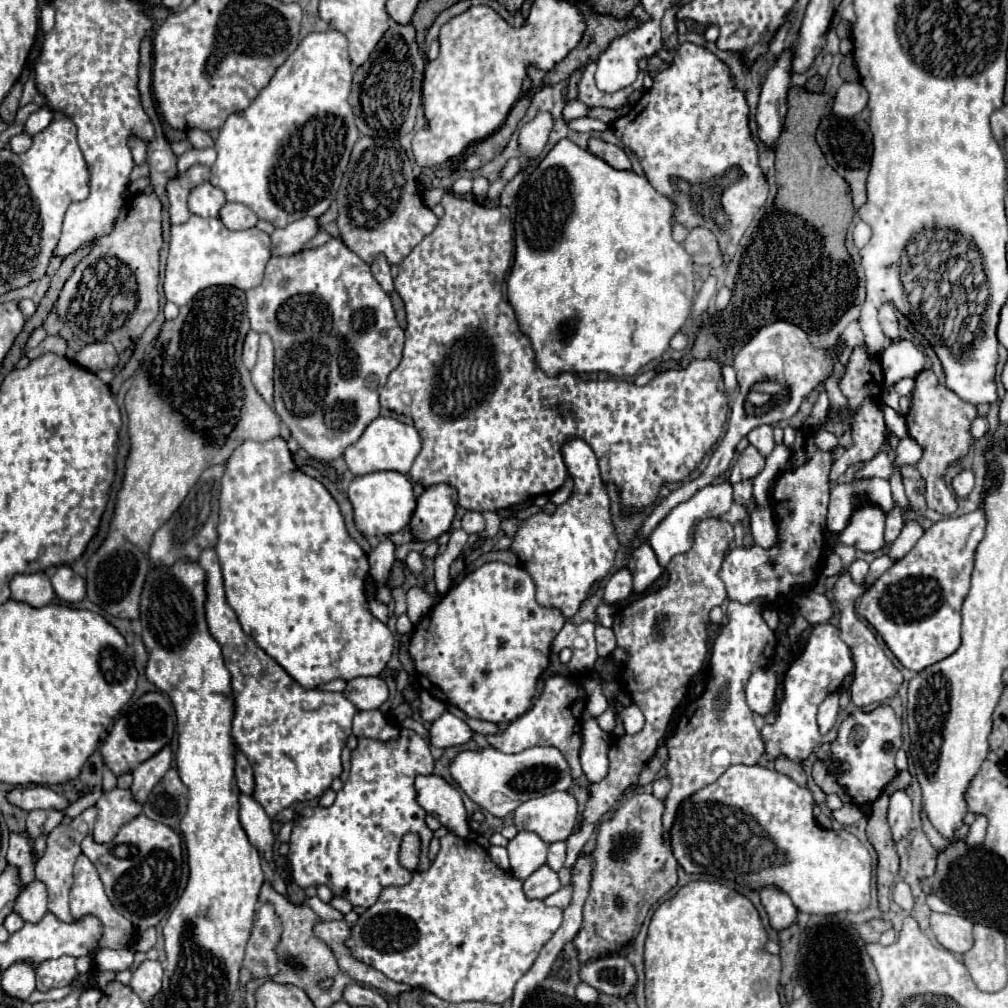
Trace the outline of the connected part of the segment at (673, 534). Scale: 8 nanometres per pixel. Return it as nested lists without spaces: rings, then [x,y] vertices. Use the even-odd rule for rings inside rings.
[[[723,481],[723,483],[713,483],[713,485],[707,485],[705,489],[701,489],[697,495],[693,495],[689,501],[677,505],[657,527],[655,531],[651,533],[649,537],[649,545],[651,549],[655,551],[655,557],[659,561],[661,567],[667,567],[667,563],[679,555],[679,553],[685,553],[691,549],[693,545],[693,533],[695,533],[695,525],[703,519],[709,519],[709,517],[721,517],[723,513],[729,511],[729,507],[733,505],[733,487],[729,481]]]

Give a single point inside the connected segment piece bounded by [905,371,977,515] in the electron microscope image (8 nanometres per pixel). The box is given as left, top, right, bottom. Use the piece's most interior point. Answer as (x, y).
(937, 416)

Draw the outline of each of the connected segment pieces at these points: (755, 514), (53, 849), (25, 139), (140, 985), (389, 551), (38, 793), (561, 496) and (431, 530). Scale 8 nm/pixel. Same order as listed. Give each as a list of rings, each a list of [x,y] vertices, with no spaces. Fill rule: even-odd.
[[[771,507],[751,511],[751,535],[763,549],[771,549],[777,543],[777,515]]]
[[[89,807],[85,813],[75,817],[73,823],[67,829],[65,829],[65,825],[55,827],[49,833],[49,837],[47,837],[47,851],[45,851],[45,855],[35,865],[35,877],[41,883],[45,883],[47,893],[49,893],[49,911],[59,921],[65,921],[65,923],[73,923],[73,917],[69,913],[69,889],[73,885],[73,865],[75,865],[75,859],[81,855],[81,847],[79,845],[81,845],[81,839],[83,839],[83,833],[79,833],[77,827],[79,827],[79,823],[87,823],[89,829],[91,829],[93,821],[95,821],[95,815],[97,815],[97,809]]]
[[[19,133],[19,135],[15,135],[15,137],[9,141],[9,147],[11,147],[13,153],[21,155],[21,153],[25,153],[25,151],[31,147],[31,137],[25,135],[25,133]]]
[[[143,961],[141,967],[133,973],[129,987],[141,997],[143,1003],[147,1003],[159,993],[161,977],[163,977],[163,967],[159,961]]]
[[[391,539],[381,541],[371,553],[369,553],[369,565],[371,565],[371,575],[379,585],[377,599],[381,603],[391,601],[391,589],[387,587],[387,575],[391,571],[391,565],[395,561],[395,543]]]
[[[33,785],[27,789],[13,789],[9,791],[9,801],[25,811],[33,811],[33,809],[67,809],[69,801],[51,791],[49,787],[41,787],[41,785]]]
[[[567,479],[567,481],[565,481],[565,485],[563,485],[561,489],[557,489],[549,499],[551,499],[555,505],[563,505],[563,503],[571,497],[571,491],[573,491],[573,481],[571,481],[571,479]]]
[[[433,485],[417,497],[409,529],[415,541],[433,541],[449,531],[455,517],[457,491],[449,485]]]

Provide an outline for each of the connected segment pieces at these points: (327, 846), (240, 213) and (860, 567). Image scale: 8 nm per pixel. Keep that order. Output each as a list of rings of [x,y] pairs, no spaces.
[[[401,729],[401,737],[397,741],[385,741],[385,743],[361,737],[357,749],[351,755],[349,779],[343,785],[343,789],[337,793],[335,803],[329,809],[305,807],[293,825],[289,839],[289,855],[287,855],[293,881],[301,889],[327,885],[333,891],[333,895],[347,899],[353,907],[367,909],[379,899],[381,889],[391,885],[407,885],[411,881],[413,873],[401,867],[401,863],[397,861],[399,843],[407,831],[415,831],[421,837],[423,845],[421,845],[421,861],[417,871],[427,871],[431,865],[427,859],[427,849],[433,831],[425,823],[427,813],[417,803],[417,791],[413,781],[417,775],[429,775],[429,773],[433,773],[433,757],[429,751],[429,743],[423,737],[419,737],[415,731]]]
[[[225,203],[219,213],[219,219],[225,223],[227,229],[233,229],[233,231],[251,229],[257,223],[257,215],[249,207],[239,203]]]
[[[855,559],[855,561],[847,567],[847,571],[851,573],[851,577],[853,577],[855,583],[863,585],[863,583],[865,583],[865,577],[867,577],[867,573],[869,573],[869,563],[863,561],[863,559]]]

